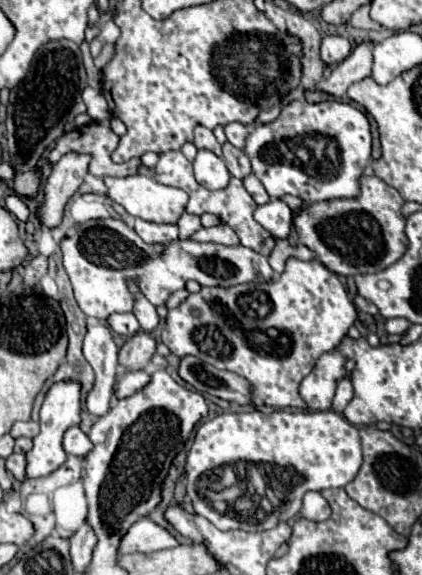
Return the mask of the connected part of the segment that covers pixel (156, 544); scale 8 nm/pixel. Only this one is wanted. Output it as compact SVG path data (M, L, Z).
M146 516L138 520L122 538L120 554L130 554L130 552L150 554L150 552L158 552L174 546L178 546L176 536Z

